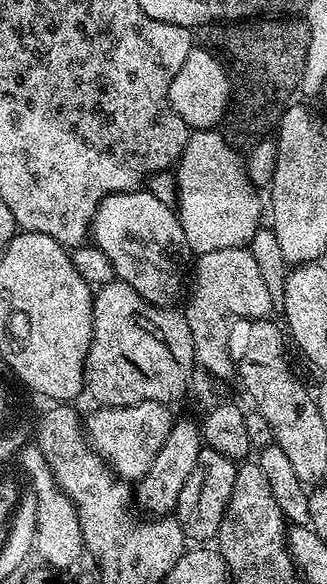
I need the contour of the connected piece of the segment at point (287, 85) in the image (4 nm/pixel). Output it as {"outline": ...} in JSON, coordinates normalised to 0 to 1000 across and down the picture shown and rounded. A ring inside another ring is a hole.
{"outline":[[[933,33],[914,39],[786,39],[786,46],[661,46],[654,43],[606,46],[596,67],[618,82],[639,77],[664,80],[688,94],[682,113],[700,108],[713,115],[713,154],[700,158],[700,180],[670,223],[691,243],[722,255],[777,252],[795,238],[826,236],[844,226],[859,197],[887,182],[896,161],[911,161],[920,137],[933,134],[933,99],[951,77],[951,57]]]}

